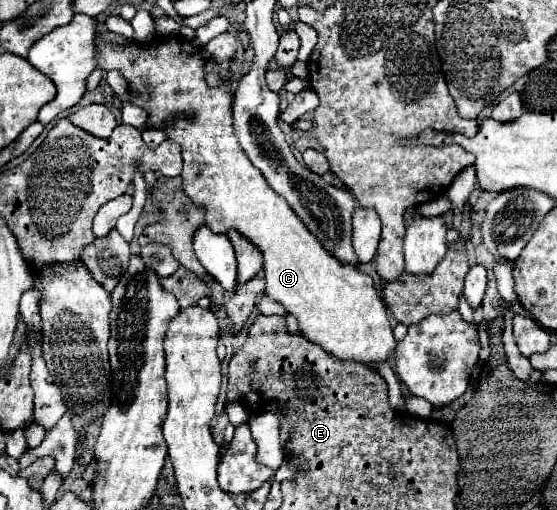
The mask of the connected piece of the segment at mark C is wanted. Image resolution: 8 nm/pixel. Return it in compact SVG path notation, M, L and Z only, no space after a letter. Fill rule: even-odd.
M112 32L96 34L96 66L104 72L118 70L128 86L128 100L134 106L140 106L148 112L148 128L164 130L170 140L180 144L182 148L182 190L194 202L194 206L204 210L206 226L216 234L226 234L230 230L238 230L246 236L264 256L264 280L266 280L266 296L280 302L286 312L296 316L300 332L306 340L322 346L336 360L352 360L362 364L380 364L394 358L396 338L390 326L390 312L384 300L378 296L374 288L374 280L354 268L352 264L340 262L332 256L322 244L318 244L316 236L298 220L294 210L278 196L264 180L264 176L252 166L246 158L232 128L232 104L234 92L230 90L232 80L232 62L236 54L236 36L216 36L206 46L194 46L188 38L178 34L160 36L150 44L132 44L128 38ZM214 66L220 84L210 88L206 82L206 68Z

